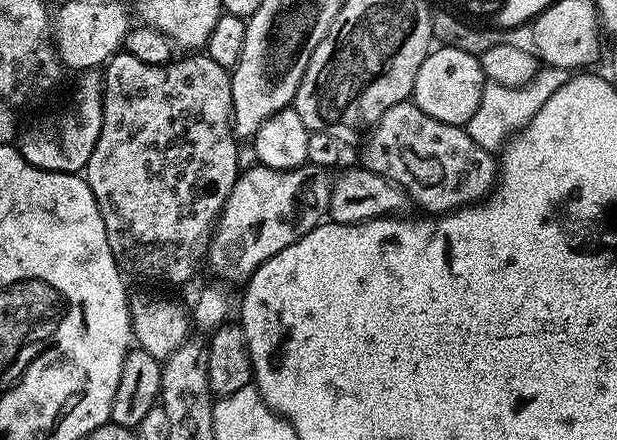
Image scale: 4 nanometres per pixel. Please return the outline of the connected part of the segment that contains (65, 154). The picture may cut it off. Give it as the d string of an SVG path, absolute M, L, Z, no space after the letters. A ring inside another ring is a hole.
M89 69L82 74L79 81L79 90L71 101L68 109L55 113L52 117L43 117L32 123L28 129L20 128L17 133L17 148L21 156L33 167L48 169L58 173L82 174L89 163L89 155L93 155L93 147L97 147L97 135L101 135L101 119L103 118L103 82L99 69Z

